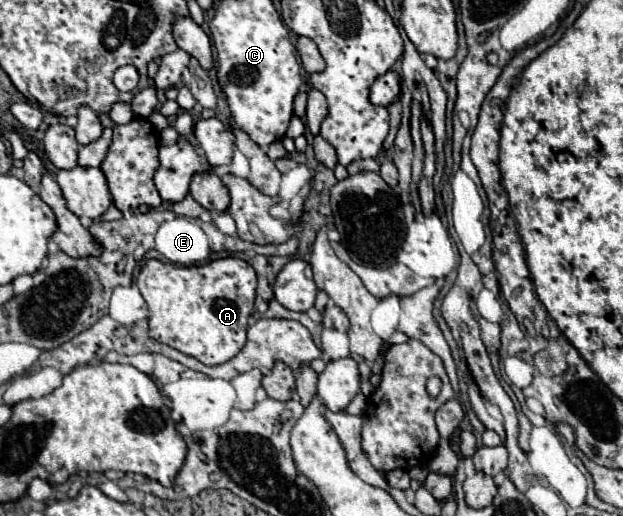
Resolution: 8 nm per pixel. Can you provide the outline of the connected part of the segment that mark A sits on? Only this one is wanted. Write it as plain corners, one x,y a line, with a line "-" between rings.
226,257
206,265
180,267
148,259
136,277
136,287
148,305
150,337
156,341
196,357
204,365
226,363
244,347
256,291
256,273
246,261

